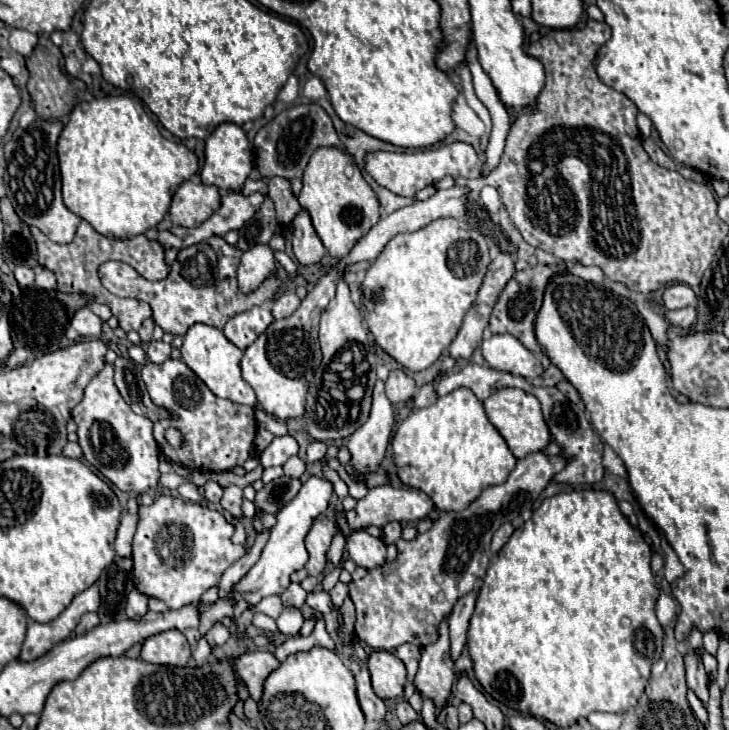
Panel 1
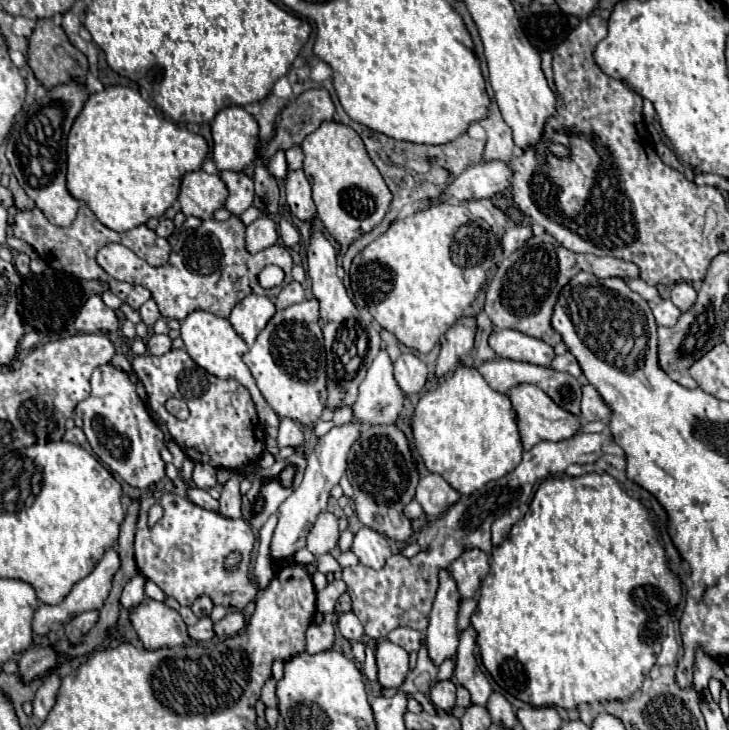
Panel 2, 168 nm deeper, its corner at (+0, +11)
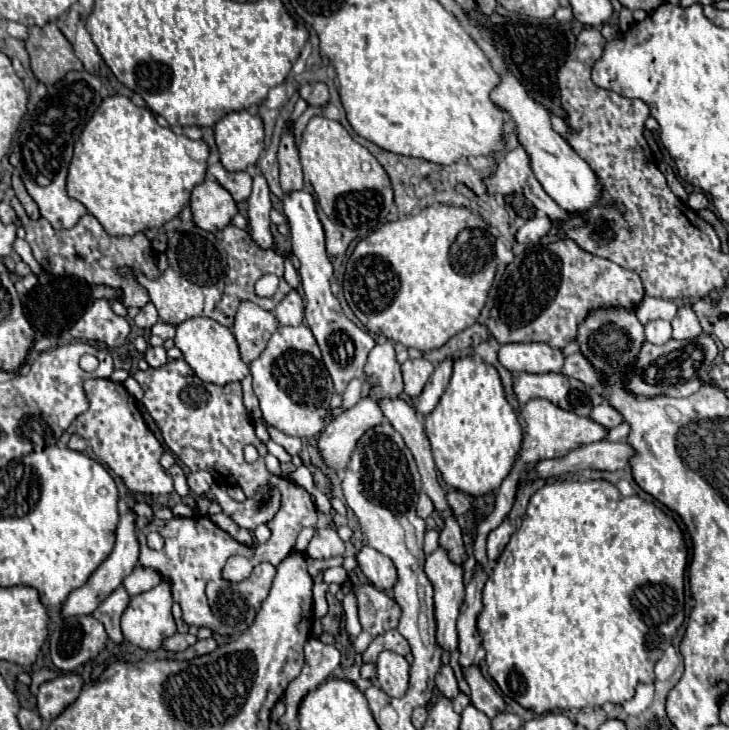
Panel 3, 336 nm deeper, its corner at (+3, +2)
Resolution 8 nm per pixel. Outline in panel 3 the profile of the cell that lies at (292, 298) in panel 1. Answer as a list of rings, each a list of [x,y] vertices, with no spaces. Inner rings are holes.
[[[292,290],[276,308],[274,316],[282,326],[300,326],[304,322],[304,302],[296,290]]]

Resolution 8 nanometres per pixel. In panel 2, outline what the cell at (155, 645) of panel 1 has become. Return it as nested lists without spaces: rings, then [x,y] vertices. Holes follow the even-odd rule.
[[[141,603],[131,611],[131,623],[143,647],[149,651],[185,645],[189,641],[187,625],[183,623],[181,615],[165,603]]]

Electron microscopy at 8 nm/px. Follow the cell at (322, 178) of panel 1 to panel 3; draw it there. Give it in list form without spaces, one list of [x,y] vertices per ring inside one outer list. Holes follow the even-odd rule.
[[[326,116],[310,118],[302,132],[298,150],[304,168],[304,182],[312,188],[318,218],[326,232],[326,252],[328,256],[340,256],[354,238],[368,236],[382,226],[394,204],[390,178],[368,148],[360,146],[338,120]]]

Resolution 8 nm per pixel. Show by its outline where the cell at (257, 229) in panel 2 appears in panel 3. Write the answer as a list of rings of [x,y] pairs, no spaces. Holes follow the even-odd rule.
[[[262,174],[254,176],[252,194],[248,196],[248,224],[254,242],[262,248],[272,248],[272,232],[270,232],[270,190],[266,178]]]

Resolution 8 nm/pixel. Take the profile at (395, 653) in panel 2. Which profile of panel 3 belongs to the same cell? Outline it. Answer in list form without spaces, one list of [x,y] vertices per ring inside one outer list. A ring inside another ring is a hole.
[[[382,652],[378,656],[376,662],[378,668],[378,684],[380,688],[392,696],[392,698],[400,698],[406,694],[408,690],[408,672],[410,672],[410,664],[406,662],[404,656],[394,654],[394,652]]]

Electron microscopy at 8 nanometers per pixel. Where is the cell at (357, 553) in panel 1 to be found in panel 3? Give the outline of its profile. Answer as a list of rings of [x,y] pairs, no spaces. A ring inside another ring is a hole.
[[[364,546],[358,554],[358,564],[362,574],[374,584],[374,588],[390,592],[396,584],[396,566],[394,562],[390,562],[390,558],[386,558],[384,554],[380,554],[378,550]]]

